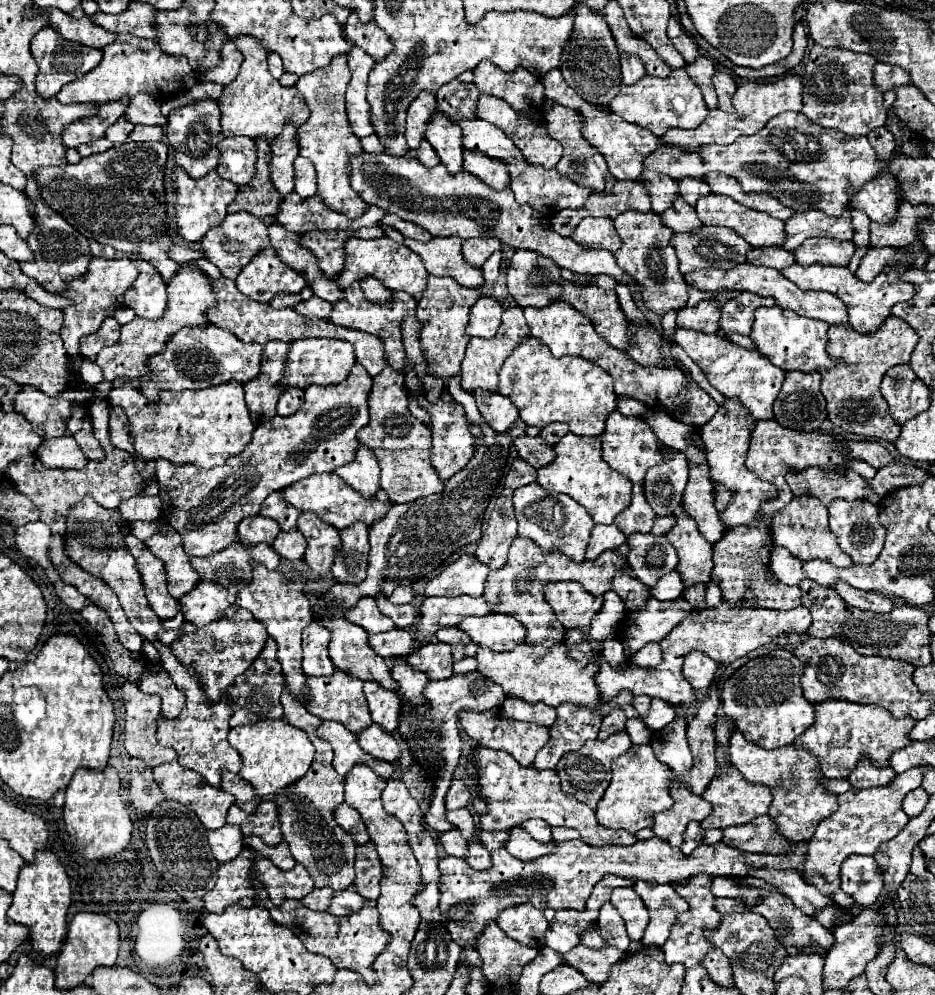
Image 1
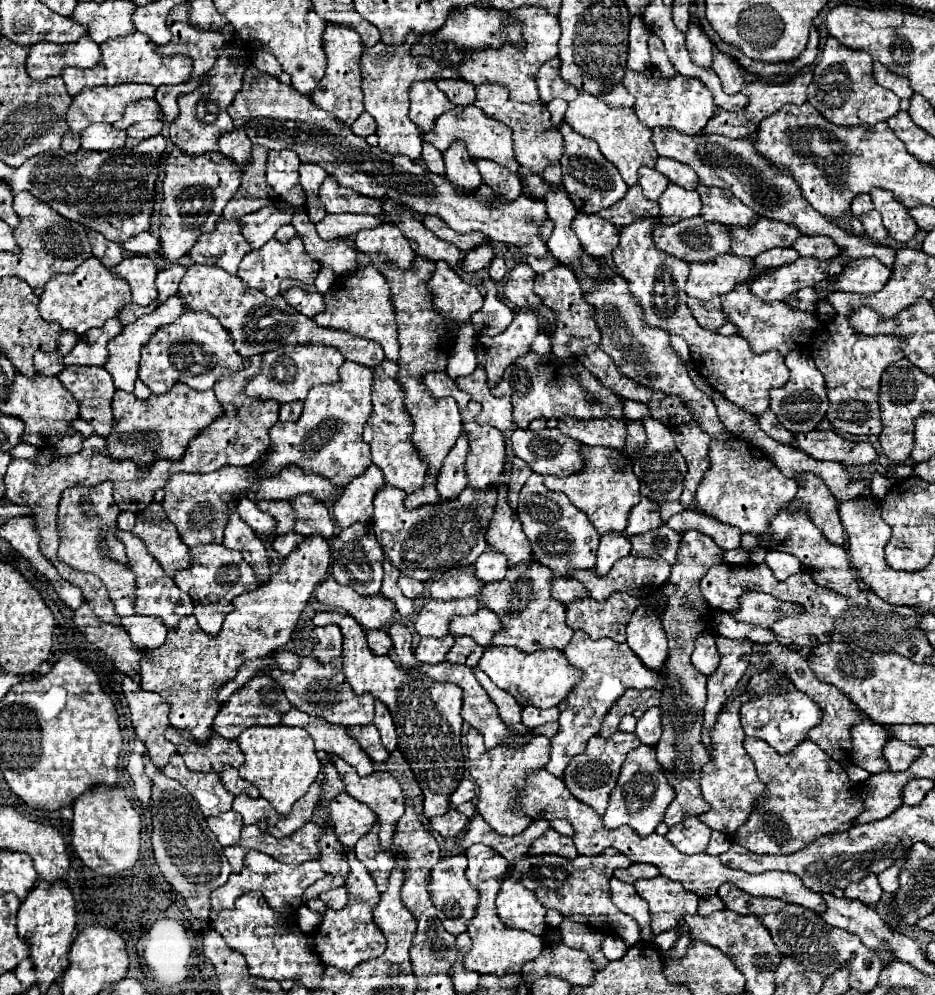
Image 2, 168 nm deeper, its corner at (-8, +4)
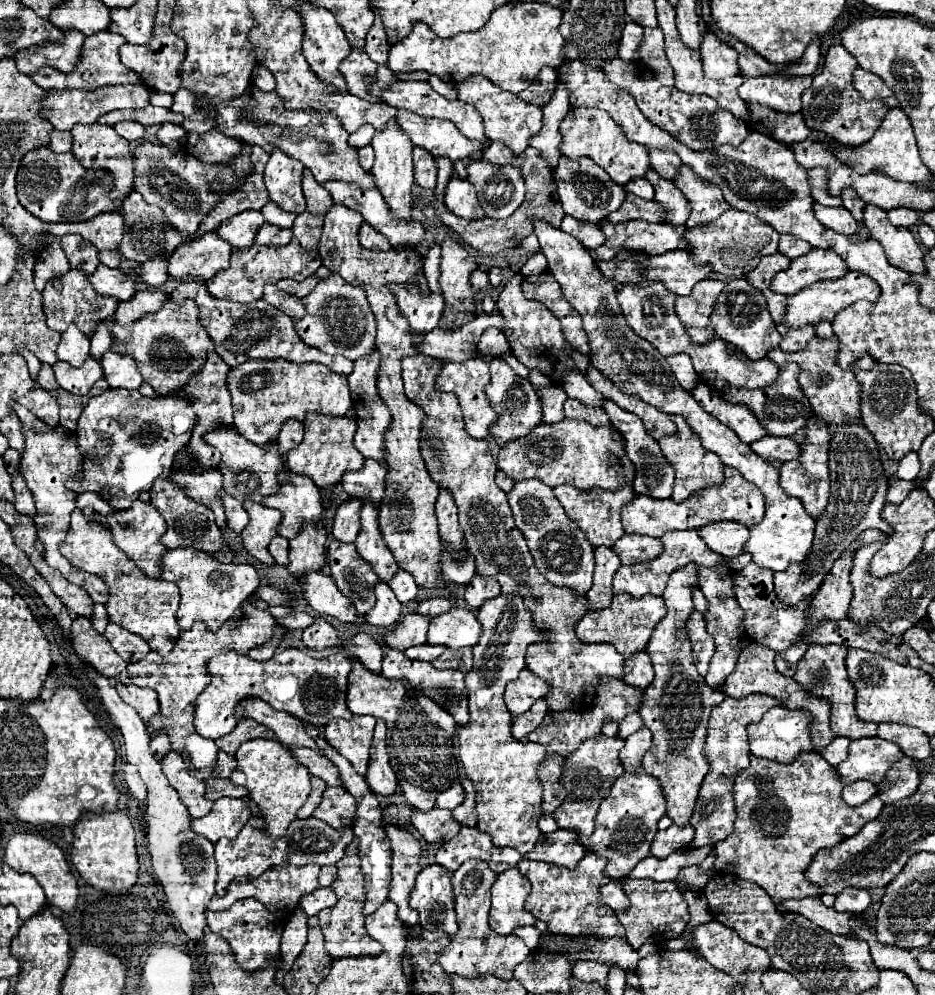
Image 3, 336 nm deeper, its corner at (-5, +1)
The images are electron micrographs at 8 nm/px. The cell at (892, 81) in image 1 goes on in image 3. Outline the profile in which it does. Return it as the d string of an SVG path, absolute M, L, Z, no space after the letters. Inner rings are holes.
M857 67L853 71L853 87L859 91L859 95L867 101L873 99L885 99L889 95L893 95L893 91L889 91L889 87L885 87L885 83L881 83L881 79L873 77L871 73L867 73L865 69Z

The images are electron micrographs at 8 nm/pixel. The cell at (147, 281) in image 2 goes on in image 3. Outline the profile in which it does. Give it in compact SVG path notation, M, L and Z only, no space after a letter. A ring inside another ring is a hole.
M99 265L97 271L89 275L89 283L99 295L109 295L119 301L131 299L135 295L135 285L137 285L137 281L125 275L121 269L109 269L105 265Z

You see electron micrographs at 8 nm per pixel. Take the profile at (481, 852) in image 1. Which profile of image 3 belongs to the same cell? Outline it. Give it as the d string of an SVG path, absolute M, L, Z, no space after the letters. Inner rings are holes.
M469 859L469 863L463 863L451 877L459 931L449 935L451 943L439 951L437 959L447 973L455 973L461 977L477 977L489 973L499 979L513 979L513 969L519 963L523 963L531 953L529 947L519 937L515 935L501 937L489 927L487 919L489 919L493 879L497 879L497 873L489 871L489 865L477 859Z

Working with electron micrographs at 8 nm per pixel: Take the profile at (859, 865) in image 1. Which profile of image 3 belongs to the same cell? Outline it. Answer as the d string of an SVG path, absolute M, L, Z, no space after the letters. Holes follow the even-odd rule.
M845 889L835 897L835 911L863 913L871 905L871 895L865 889Z

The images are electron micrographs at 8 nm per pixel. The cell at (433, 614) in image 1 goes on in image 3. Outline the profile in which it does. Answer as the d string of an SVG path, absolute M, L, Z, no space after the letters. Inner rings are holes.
M417 613L405 615L391 631L383 635L383 641L387 647L399 649L399 651L405 651L407 647L413 647L413 645L423 645L427 639L429 623L431 619L425 615L417 615Z

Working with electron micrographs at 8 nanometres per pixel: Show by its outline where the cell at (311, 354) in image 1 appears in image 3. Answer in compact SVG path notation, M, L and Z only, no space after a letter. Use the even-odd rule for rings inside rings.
M249 359L249 363L237 365L227 373L227 389L233 399L235 427L245 439L261 445L263 449L277 443L277 435L285 421L305 421L307 413L321 413L327 417L343 417L351 407L351 395L347 377L321 367L321 363L285 363L285 359L261 361Z

